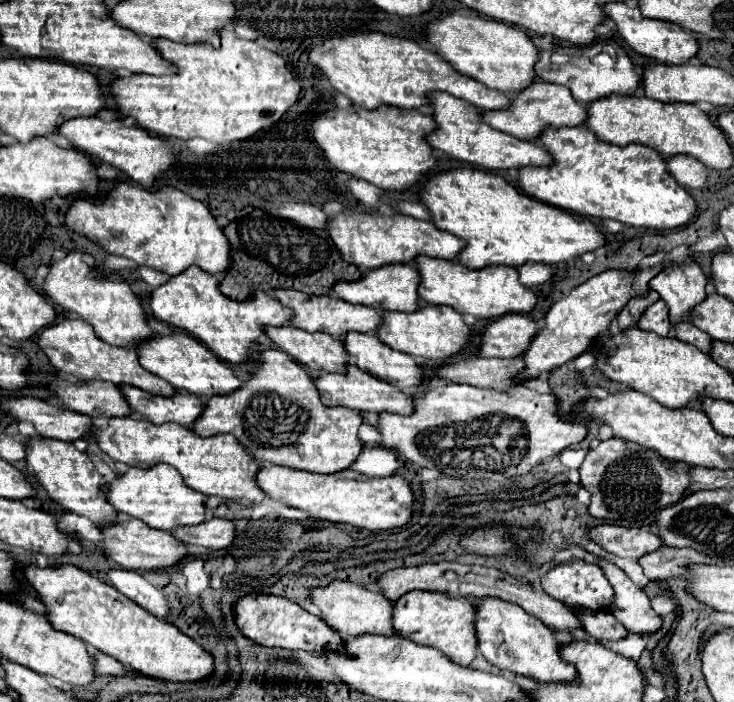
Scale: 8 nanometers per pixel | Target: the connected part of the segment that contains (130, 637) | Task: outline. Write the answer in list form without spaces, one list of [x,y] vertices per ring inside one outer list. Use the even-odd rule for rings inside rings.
[[[30,563],[22,569],[22,575],[38,593],[38,599],[46,607],[46,619],[54,629],[82,639],[86,645],[118,659],[122,665],[128,665],[142,675],[168,681],[198,681],[214,671],[210,653],[184,635],[176,625],[158,619],[106,581],[92,577],[80,567],[38,567]]]

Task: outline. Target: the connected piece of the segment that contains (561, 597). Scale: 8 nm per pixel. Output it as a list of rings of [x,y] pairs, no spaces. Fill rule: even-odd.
[[[574,561],[574,563],[558,563],[554,565],[546,575],[542,575],[542,589],[552,595],[558,601],[564,601],[570,607],[584,607],[590,611],[608,611],[610,603],[612,603],[612,585],[606,579],[604,571],[594,565],[594,563],[586,563],[586,561]]]

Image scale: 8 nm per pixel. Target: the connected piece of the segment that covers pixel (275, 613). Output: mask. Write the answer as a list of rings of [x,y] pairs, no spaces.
[[[248,593],[240,597],[234,605],[234,621],[240,629],[240,633],[248,639],[252,639],[258,645],[266,647],[284,647],[284,649],[304,649],[310,653],[320,653],[324,647],[336,647],[340,651],[342,639],[332,631],[320,617],[304,611],[296,603],[266,595],[266,593]]]

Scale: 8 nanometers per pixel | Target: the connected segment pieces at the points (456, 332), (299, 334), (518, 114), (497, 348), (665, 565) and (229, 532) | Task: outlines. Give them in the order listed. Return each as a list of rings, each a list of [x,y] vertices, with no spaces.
[[[422,305],[412,313],[404,311],[384,311],[382,315],[382,325],[376,331],[376,337],[390,345],[396,351],[418,355],[424,359],[432,361],[442,361],[450,355],[460,353],[462,349],[468,347],[468,337],[470,337],[470,327],[462,321],[460,313],[456,313],[452,307],[446,305]]]
[[[292,325],[268,327],[266,335],[272,343],[296,359],[300,365],[306,365],[312,371],[344,371],[348,363],[348,355],[342,347],[342,341],[324,335],[324,333],[308,333],[304,329],[296,329]]]
[[[534,79],[528,87],[524,87],[522,91],[512,95],[508,107],[496,109],[496,111],[482,111],[482,119],[490,127],[494,127],[498,131],[504,131],[504,133],[510,133],[518,139],[536,139],[538,133],[546,125],[554,125],[554,127],[582,125],[584,123],[584,111],[586,111],[586,107],[576,103],[566,87]]]
[[[508,313],[490,321],[480,335],[476,357],[518,357],[528,347],[538,323],[522,313]]]
[[[662,545],[660,549],[646,553],[638,559],[646,579],[670,579],[670,577],[680,577],[684,575],[684,567],[688,563],[712,563],[710,557],[700,555],[698,551],[692,549],[676,549]]]
[[[212,517],[210,521],[202,521],[200,525],[190,525],[190,527],[176,527],[172,535],[188,545],[210,549],[210,551],[220,551],[228,547],[234,539],[234,525],[232,521]]]

